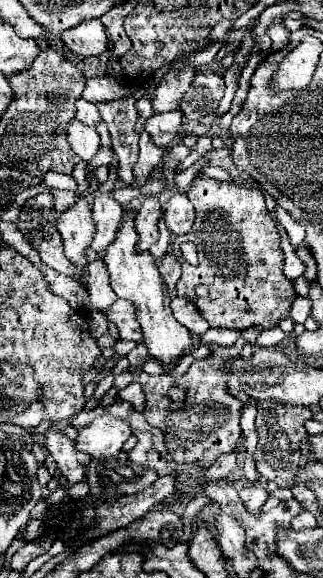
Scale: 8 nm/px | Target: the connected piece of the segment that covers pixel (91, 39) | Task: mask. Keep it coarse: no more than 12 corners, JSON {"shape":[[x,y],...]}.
{"shape":[[83,20],[61,40],[83,58],[103,54],[109,44],[99,20]]}

